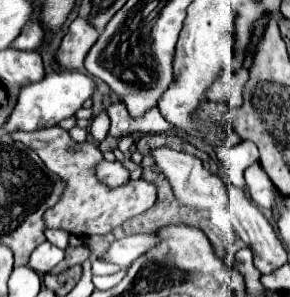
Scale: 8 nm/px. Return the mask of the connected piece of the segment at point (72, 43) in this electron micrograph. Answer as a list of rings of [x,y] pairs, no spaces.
[[[76,17],[70,27],[68,33],[64,35],[54,59],[62,69],[82,69],[82,61],[86,57],[86,53],[92,49],[92,45],[98,41],[100,33],[88,25],[84,19]]]

